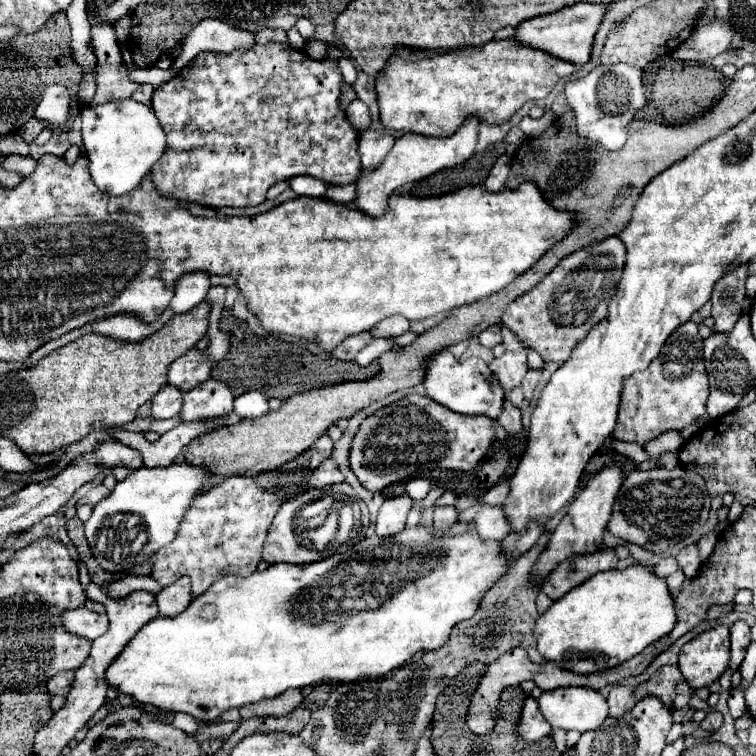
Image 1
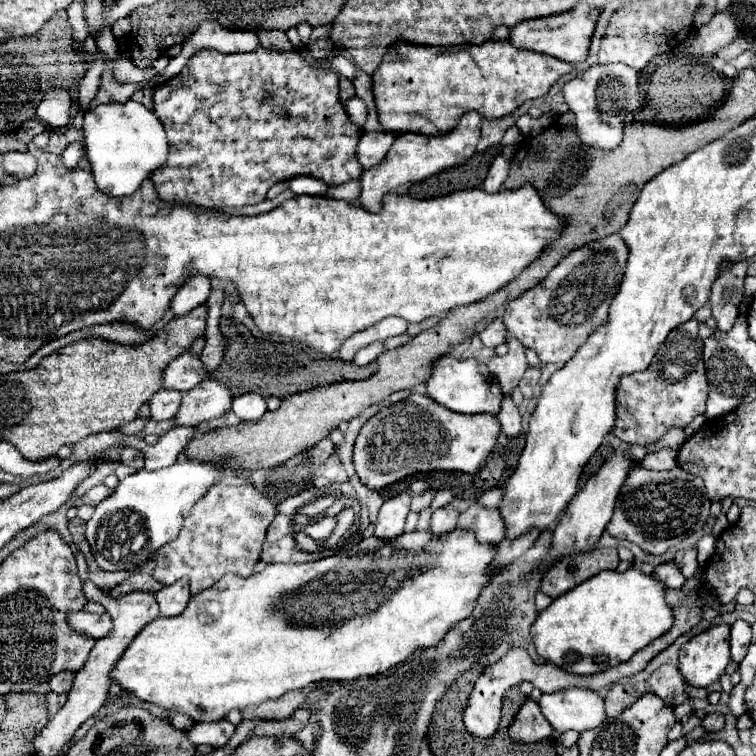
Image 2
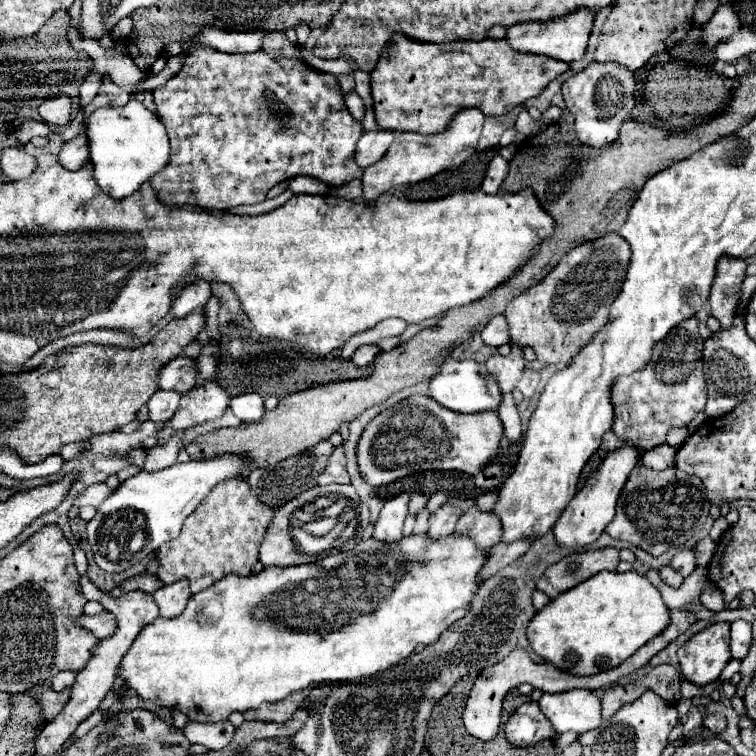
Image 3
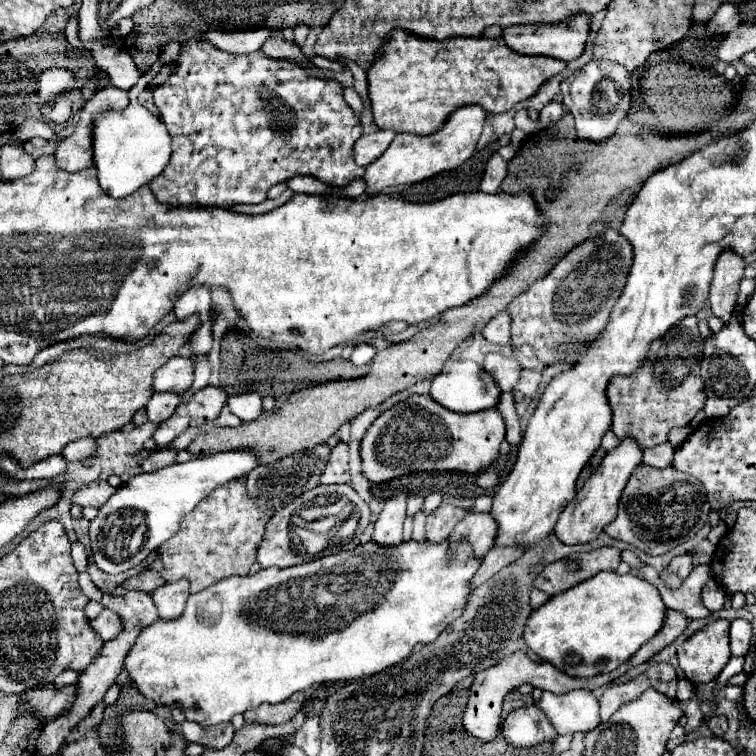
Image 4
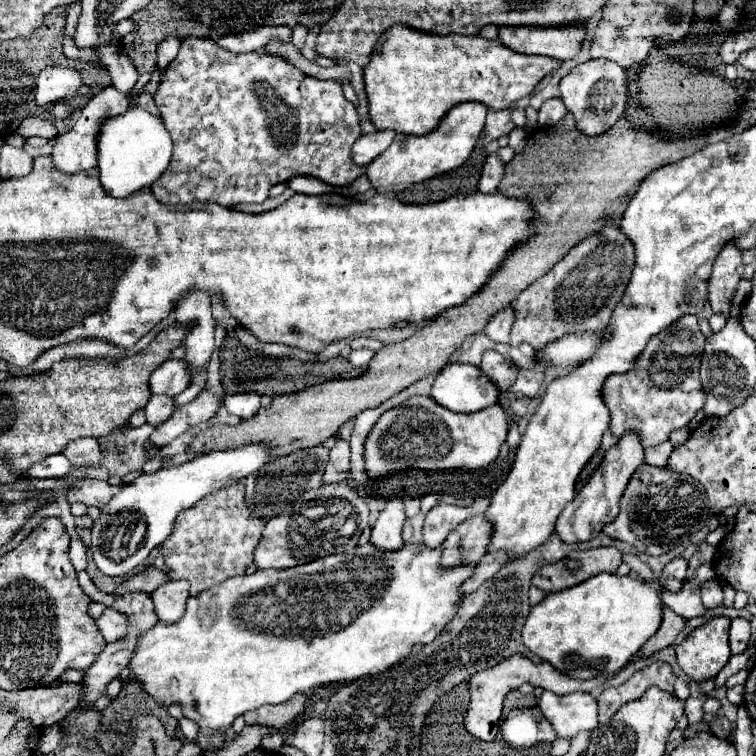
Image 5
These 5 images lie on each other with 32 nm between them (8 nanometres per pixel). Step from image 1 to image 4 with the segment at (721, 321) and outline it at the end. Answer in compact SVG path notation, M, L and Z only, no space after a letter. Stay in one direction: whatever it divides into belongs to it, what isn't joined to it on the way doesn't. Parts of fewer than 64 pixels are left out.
M722 252L714 266L714 280L710 286L710 306L712 314L718 316L724 326L732 318L732 310L738 298L738 286L744 278L744 260L734 252Z

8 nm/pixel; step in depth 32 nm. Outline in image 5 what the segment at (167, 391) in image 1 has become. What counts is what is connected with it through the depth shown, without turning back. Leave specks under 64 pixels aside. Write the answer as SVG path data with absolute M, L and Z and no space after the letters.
M154 394L146 406L146 422L152 426L162 424L164 420L168 420L168 416L172 416L174 412L174 398L172 396L164 396L164 394Z

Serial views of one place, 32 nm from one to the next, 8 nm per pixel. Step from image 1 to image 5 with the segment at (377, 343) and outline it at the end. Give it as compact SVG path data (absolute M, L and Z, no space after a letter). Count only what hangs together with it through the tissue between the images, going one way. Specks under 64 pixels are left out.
M358 348L358 350L352 350L350 362L354 366L366 366L372 360L372 356L374 356L374 350L370 350L370 348Z

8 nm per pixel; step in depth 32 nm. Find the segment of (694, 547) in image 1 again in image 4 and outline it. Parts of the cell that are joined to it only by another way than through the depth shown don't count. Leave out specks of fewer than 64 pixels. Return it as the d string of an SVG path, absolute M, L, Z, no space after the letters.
M682 552L682 554L674 556L668 568L672 568L672 572L676 572L680 578L686 578L692 572L692 554Z

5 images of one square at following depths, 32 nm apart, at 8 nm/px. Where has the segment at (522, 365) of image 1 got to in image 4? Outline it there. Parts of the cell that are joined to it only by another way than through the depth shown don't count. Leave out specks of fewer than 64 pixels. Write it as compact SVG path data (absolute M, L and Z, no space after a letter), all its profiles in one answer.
M488 354L484 358L484 368L494 376L502 392L510 392L520 378L520 362L516 358L504 358L502 354Z

